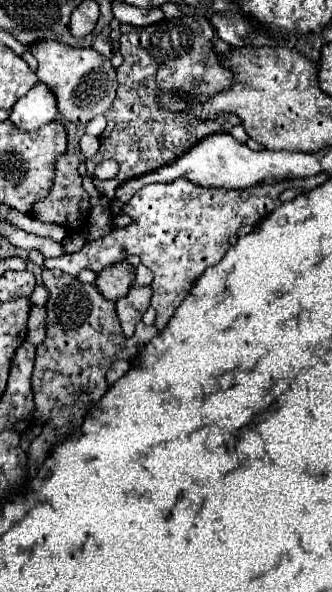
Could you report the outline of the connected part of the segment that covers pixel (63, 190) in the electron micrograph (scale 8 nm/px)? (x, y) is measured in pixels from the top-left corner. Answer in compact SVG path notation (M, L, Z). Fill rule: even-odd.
M63 154L57 162L55 162L55 182L53 182L53 188L49 192L49 196L41 202L35 204L35 208L31 210L31 215L35 219L41 220L45 223L56 223L61 226L67 224L73 224L73 220L81 220L85 222L85 212L83 210L89 210L89 194L85 192L85 188L81 186L81 176L77 172L77 166L79 166L79 158L75 154Z

